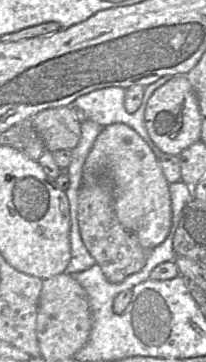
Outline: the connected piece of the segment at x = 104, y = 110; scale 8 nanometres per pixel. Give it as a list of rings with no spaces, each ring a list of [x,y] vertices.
[[[165,75],[157,81],[147,85],[140,106],[133,113],[129,113],[125,109],[124,97],[126,90],[121,87],[97,89],[78,97],[70,104],[81,108],[88,119],[103,127],[113,123],[124,123],[130,126],[148,144],[159,160],[163,152],[150,138],[144,124],[144,114],[150,96],[171,77],[171,75]]]

